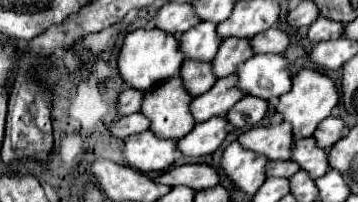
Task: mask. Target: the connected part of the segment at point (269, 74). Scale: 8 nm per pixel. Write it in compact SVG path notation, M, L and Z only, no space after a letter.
M258 54L240 64L238 88L248 96L272 100L290 90L290 68L282 54Z

